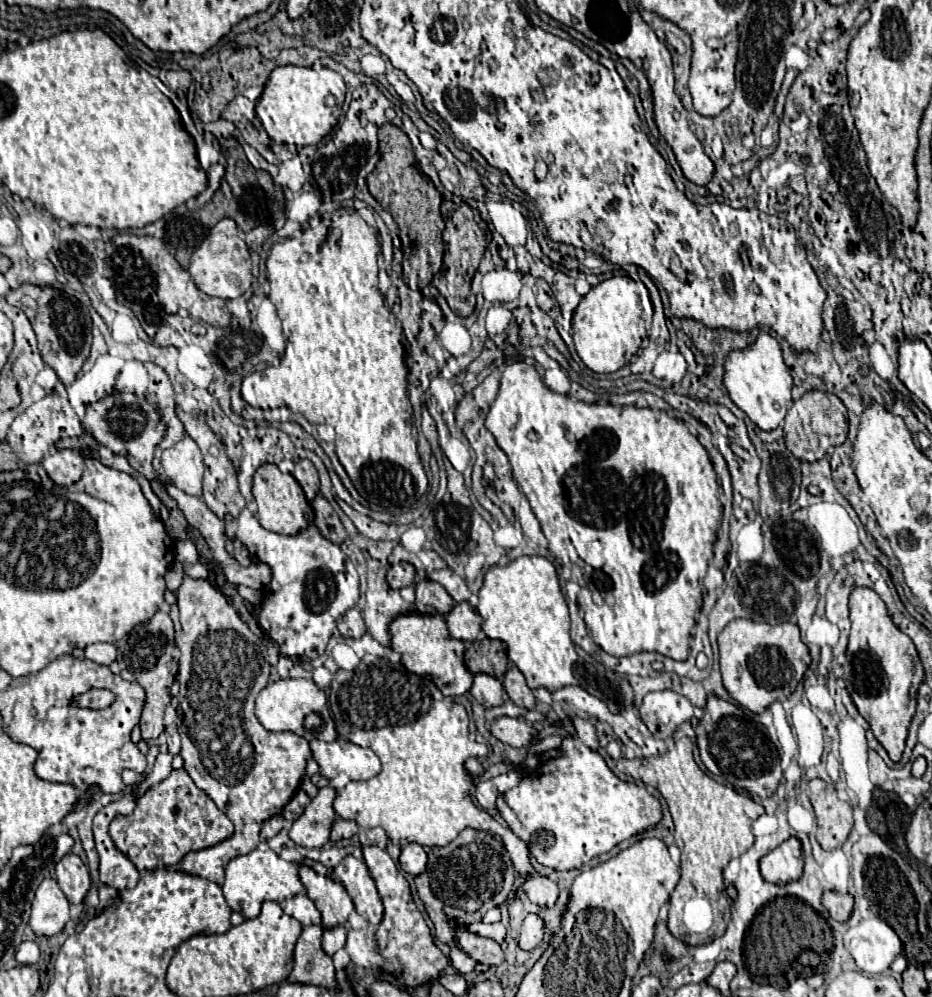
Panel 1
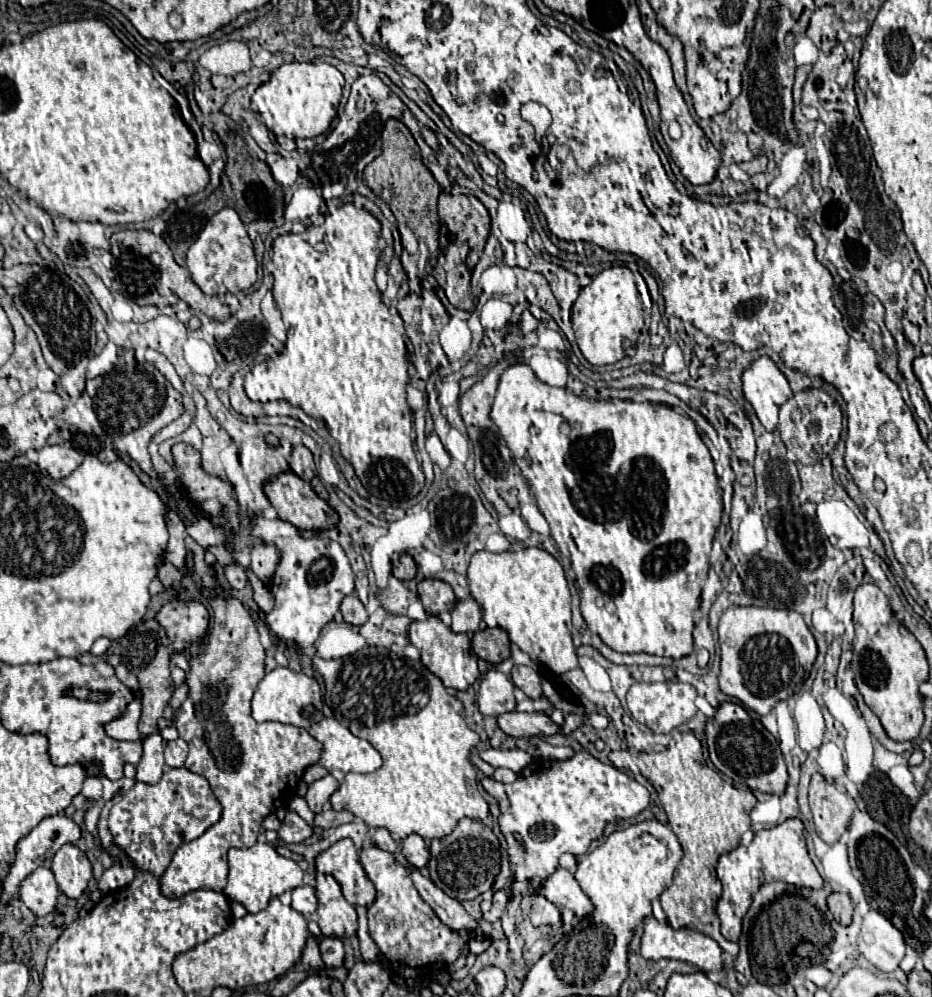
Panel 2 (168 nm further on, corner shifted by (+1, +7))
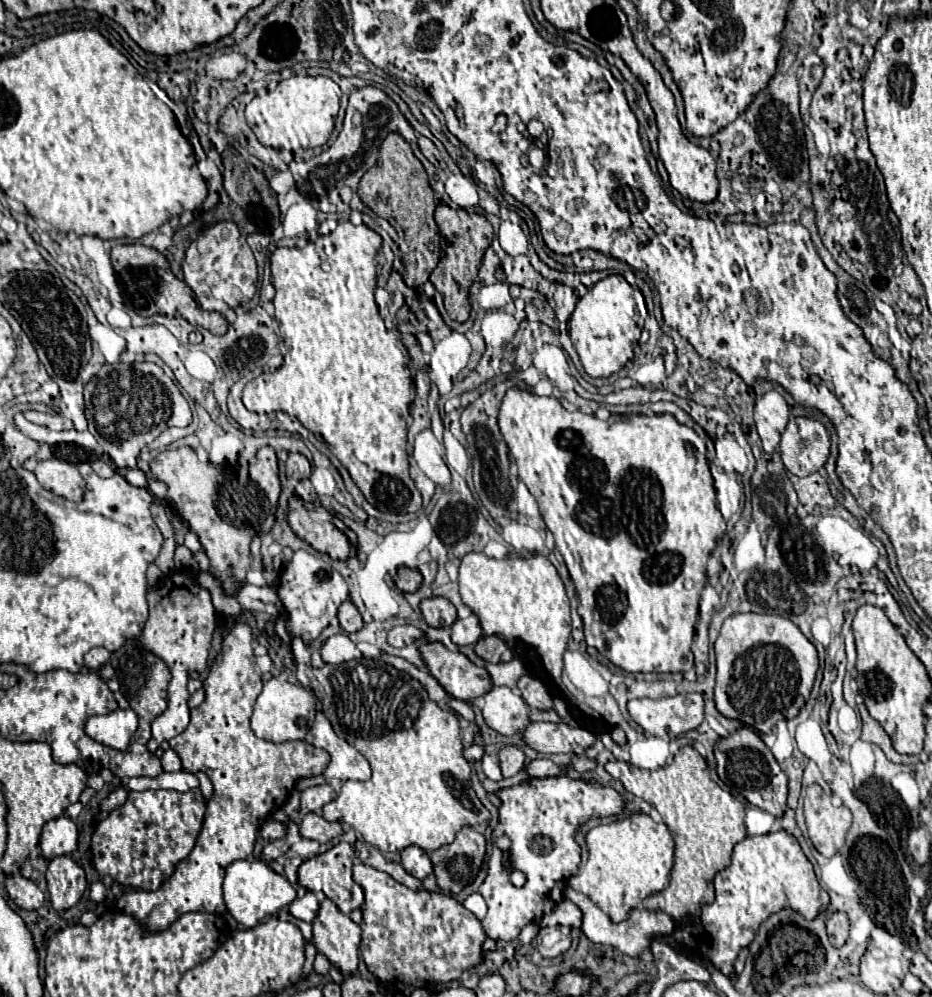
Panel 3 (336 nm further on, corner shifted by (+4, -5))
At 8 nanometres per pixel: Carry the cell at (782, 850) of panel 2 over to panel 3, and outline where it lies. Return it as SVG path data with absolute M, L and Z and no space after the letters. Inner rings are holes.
M784 830L764 834L764 836L752 836L752 838L748 836L740 844L736 844L732 864L714 876L714 888L716 888L716 900L712 904L702 906L700 926L698 924L676 924L676 930L672 936L682 946L684 952L688 952L696 958L702 958L702 960L710 960L718 970L722 970L732 980L736 980L732 964L734 964L738 952L754 940L758 926L770 914L778 912L780 908L794 908L798 912L802 912L806 918L816 918L822 910L826 910L826 906L830 902L826 890L822 890L818 886L814 868L808 862L808 858L804 856L798 840Z

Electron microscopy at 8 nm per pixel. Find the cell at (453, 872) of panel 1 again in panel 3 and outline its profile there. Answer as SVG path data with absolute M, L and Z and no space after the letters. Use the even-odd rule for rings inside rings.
M464 826L452 844L446 844L430 854L438 888L448 896L460 894L476 880L484 858L486 838L474 828Z

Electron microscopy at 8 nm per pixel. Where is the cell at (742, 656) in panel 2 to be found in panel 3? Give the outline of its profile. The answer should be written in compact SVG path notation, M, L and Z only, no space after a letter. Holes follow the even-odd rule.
M734 614L724 620L714 650L718 664L714 700L718 712L726 718L736 718L744 726L768 734L778 720L794 718L808 700L814 676L818 672L818 654L814 644L800 632L800 628L792 620L772 614Z

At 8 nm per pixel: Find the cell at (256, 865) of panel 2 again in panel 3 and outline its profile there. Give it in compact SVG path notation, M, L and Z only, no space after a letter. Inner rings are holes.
M238 860L232 862L224 876L224 904L238 924L252 928L264 918L270 918L280 908L286 908L296 898L296 890L286 876L276 874L264 860Z

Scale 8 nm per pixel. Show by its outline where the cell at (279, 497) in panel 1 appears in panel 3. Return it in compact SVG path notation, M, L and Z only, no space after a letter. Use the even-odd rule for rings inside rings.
M292 496L286 514L292 532L314 546L318 552L326 552L330 558L340 560L348 560L352 556L350 540L332 522L332 516L326 512L326 508L304 502L300 496Z

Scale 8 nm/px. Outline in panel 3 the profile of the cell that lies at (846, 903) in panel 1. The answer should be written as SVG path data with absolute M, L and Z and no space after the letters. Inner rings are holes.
M834 912L834 914L830 914L826 926L828 926L830 944L834 948L844 946L844 942L848 940L848 916L846 916L846 912Z

